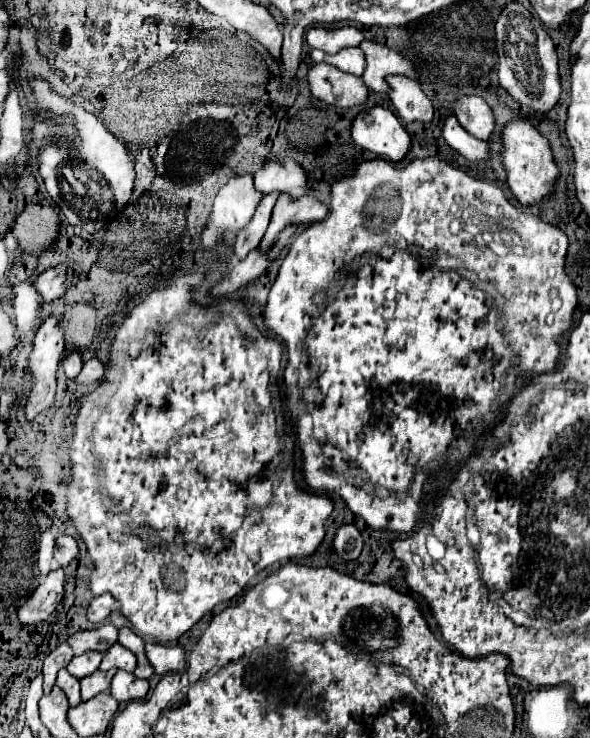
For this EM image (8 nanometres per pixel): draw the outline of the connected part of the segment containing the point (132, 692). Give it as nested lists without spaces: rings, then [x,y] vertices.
[[[117,671],[117,675],[111,681],[111,695],[119,703],[143,699],[147,695],[147,691],[149,691],[149,681],[139,679],[139,677],[135,677],[133,673],[127,673],[127,671]]]

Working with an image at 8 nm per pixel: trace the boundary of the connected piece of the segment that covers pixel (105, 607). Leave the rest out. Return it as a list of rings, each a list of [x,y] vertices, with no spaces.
[[[103,593],[99,597],[95,597],[89,605],[89,611],[87,611],[87,617],[91,623],[101,623],[103,619],[109,617],[109,613],[113,611],[113,605],[115,605],[115,597],[111,597],[111,593]]]

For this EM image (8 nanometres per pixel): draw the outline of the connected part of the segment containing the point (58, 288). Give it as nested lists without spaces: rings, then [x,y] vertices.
[[[57,265],[55,269],[43,271],[35,279],[35,287],[43,295],[43,299],[51,303],[65,295],[65,279],[67,279],[67,265]]]

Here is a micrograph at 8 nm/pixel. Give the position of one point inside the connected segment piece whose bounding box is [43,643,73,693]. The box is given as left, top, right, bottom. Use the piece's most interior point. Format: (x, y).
(58, 658)

